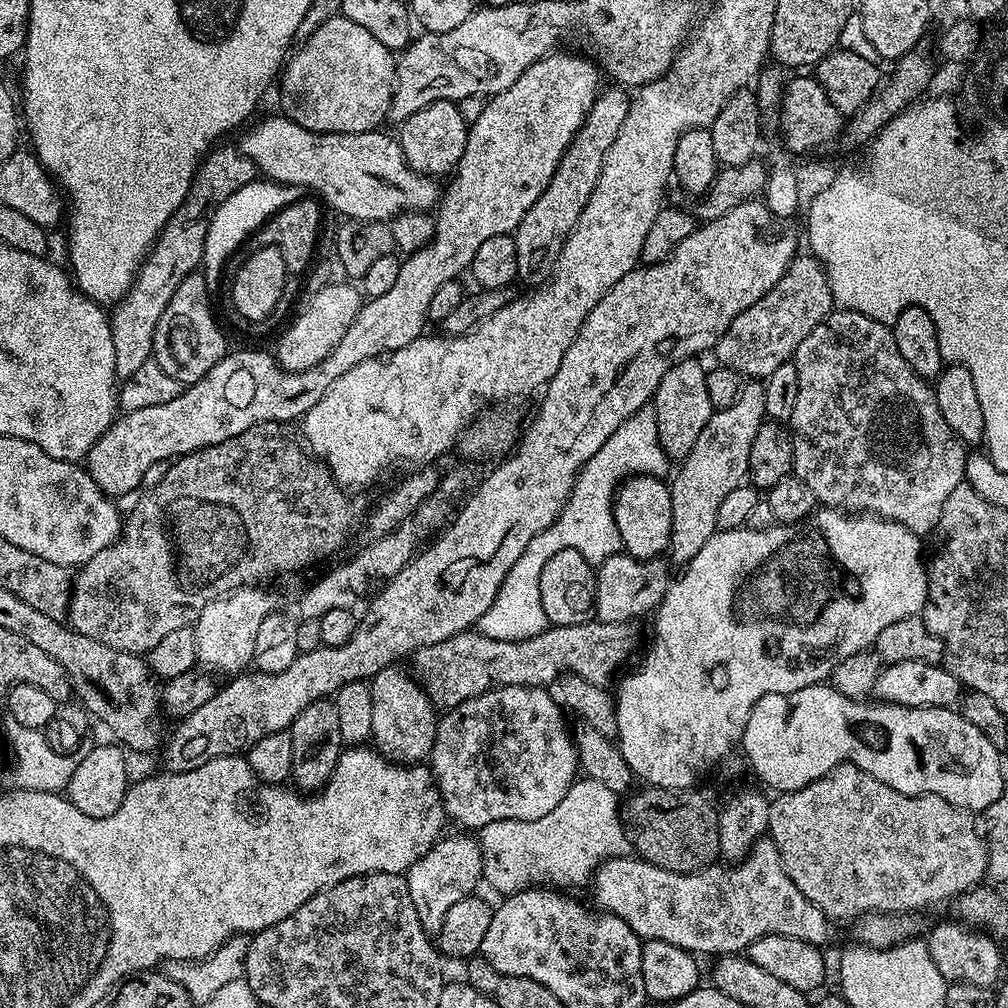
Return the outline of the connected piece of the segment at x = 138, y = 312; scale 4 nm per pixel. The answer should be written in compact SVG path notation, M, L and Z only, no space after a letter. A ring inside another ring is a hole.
M239 147L219 148L209 151L206 158L201 159L188 196L172 215L170 222L166 222L159 238L152 245L152 251L136 274L132 289L111 309L117 377L131 378L141 370L144 363L153 359L154 330L158 330L162 313L165 312L166 306L170 306L170 298L174 298L174 290L178 290L182 278L201 267L209 220L216 208L222 206L222 202L230 198L236 190L257 179L258 169L255 162L246 158L246 154L242 154Z

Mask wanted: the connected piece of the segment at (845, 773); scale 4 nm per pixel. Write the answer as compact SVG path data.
M838 764L822 778L807 784L805 788L799 788L793 792L781 792L775 799L768 805L767 835L776 843L778 854L782 858L782 866L790 882L794 882L794 886L798 886L798 890L802 890L804 897L814 906L818 906L818 910L822 910L829 921L848 920L847 922L852 922L856 917L864 916L867 912L891 912L893 914L920 912L923 908L932 908L935 904L942 903L943 900L955 901L956 897L963 892L969 892L971 888L977 887L983 881L980 879L985 879L988 870L988 846L984 843L982 828L977 817L967 808L956 808L950 802L934 794L925 796L902 794L898 790L890 790L886 782L878 782L878 778L874 778L869 772L858 766Z

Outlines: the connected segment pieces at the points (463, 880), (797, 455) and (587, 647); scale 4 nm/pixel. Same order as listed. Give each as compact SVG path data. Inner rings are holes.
M472 834L460 835L464 836L445 835L437 840L406 873L410 898L414 902L414 910L418 910L418 922L422 922L422 930L429 934L442 930L446 910L450 910L454 902L462 902L462 898L473 895L477 891L476 883L481 883L484 874L479 839Z
M833 310L828 313L826 319L818 322L806 338L798 346L794 363L798 370L798 399L794 405L794 414L790 421L792 445L794 446L794 458L792 459L792 471L803 484L814 490L817 501L825 508L838 508L849 514L875 514L883 520L893 520L904 524L910 531L917 534L925 534L939 525L942 518L942 510L946 506L946 498L950 498L951 492L960 484L965 483L964 467L967 462L966 445L960 441L946 426L946 418L942 418L942 410L936 405L936 393L930 387L925 377L919 376L908 365L906 358L898 354L898 346L894 342L894 334L891 327L866 314L858 314L847 310Z
M593 618L586 624L549 626L526 640L499 640L478 630L459 632L448 640L434 642L434 646L422 646L416 651L414 672L424 693L438 710L457 708L462 702L492 688L552 686L565 673L576 673L595 687L607 689L625 667L623 664L636 644L636 632L632 628L635 627L631 623L611 624Z

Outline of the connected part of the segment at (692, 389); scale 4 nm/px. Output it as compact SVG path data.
M693 358L670 366L662 382L658 382L656 395L650 401L652 413L658 422L658 442L672 462L683 460L690 450L694 450L694 442L698 442L702 426L706 426L714 411L710 396L706 394L706 368L700 363L699 359Z

